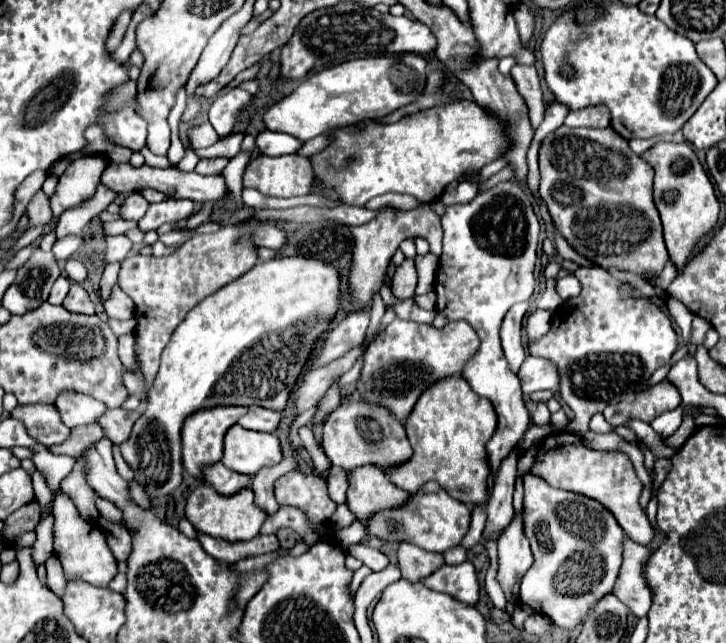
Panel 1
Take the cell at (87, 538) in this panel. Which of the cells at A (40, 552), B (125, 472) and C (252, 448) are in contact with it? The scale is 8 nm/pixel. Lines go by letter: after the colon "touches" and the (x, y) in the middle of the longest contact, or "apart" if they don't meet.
A: touches (51, 533)
B: apart
C: apart

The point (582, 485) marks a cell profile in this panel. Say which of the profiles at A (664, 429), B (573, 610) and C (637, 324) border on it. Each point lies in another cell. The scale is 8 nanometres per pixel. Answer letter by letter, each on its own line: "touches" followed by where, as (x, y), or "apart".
A: apart
B: touches (583, 496)
C: touches (574, 433)

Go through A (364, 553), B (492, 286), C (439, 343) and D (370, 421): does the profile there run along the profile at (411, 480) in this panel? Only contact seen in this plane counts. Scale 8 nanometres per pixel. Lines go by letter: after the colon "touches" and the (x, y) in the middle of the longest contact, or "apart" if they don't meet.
A: apart
B: touches (493, 431)
C: touches (427, 387)
D: touches (410, 447)

